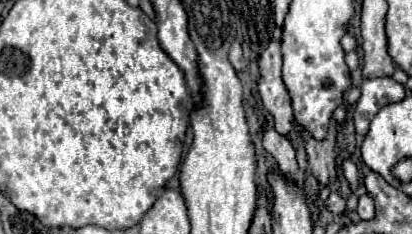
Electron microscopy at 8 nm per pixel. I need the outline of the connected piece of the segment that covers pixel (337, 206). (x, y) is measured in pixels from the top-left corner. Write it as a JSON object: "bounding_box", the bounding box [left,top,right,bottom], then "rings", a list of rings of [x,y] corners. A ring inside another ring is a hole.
{"bounding_box":[325,193,347,215],"rings":[[[331,193],[331,195],[329,195],[329,199],[325,201],[325,207],[327,207],[331,213],[335,213],[335,215],[341,215],[341,213],[347,209],[347,203],[345,203],[345,199],[343,199],[341,195],[337,195],[337,193]]]}

